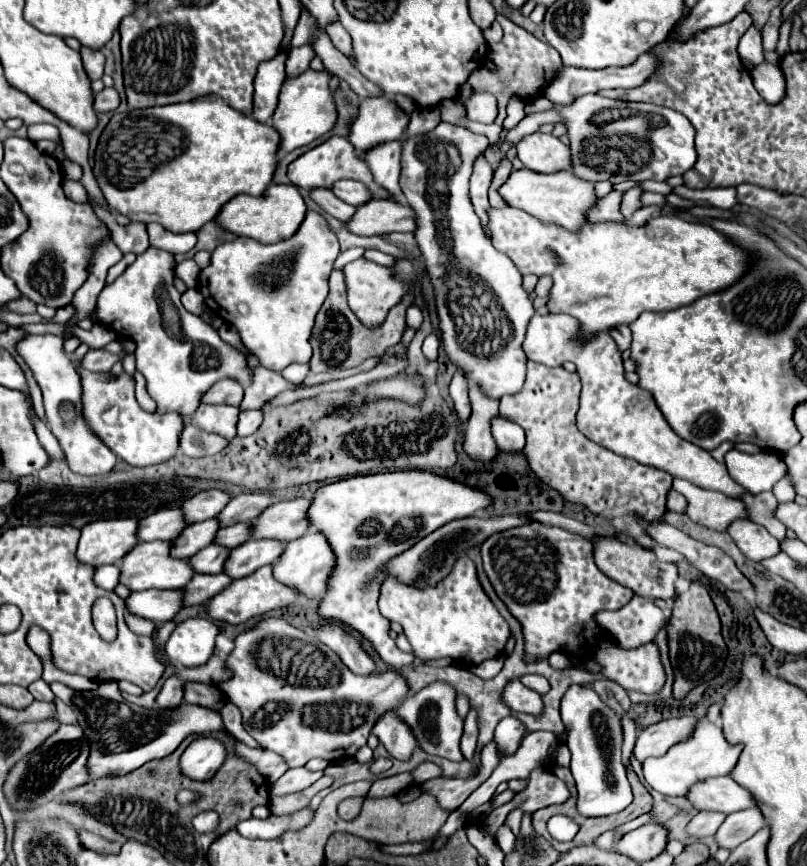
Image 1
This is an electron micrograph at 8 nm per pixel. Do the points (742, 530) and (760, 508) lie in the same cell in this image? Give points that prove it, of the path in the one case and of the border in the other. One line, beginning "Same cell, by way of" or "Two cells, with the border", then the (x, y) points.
Two cells, with the border (751, 520), (763, 525), (768, 530), (768, 533), (772, 534), (772, 537), (781, 542)

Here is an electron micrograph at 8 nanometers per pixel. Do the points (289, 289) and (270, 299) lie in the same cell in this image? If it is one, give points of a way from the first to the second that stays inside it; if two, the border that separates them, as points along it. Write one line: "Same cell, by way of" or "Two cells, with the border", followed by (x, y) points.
Same cell, by way of (279, 294)

